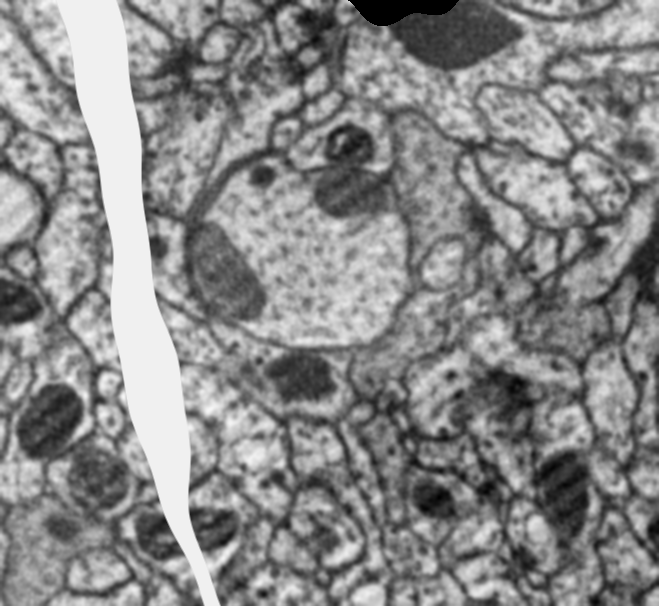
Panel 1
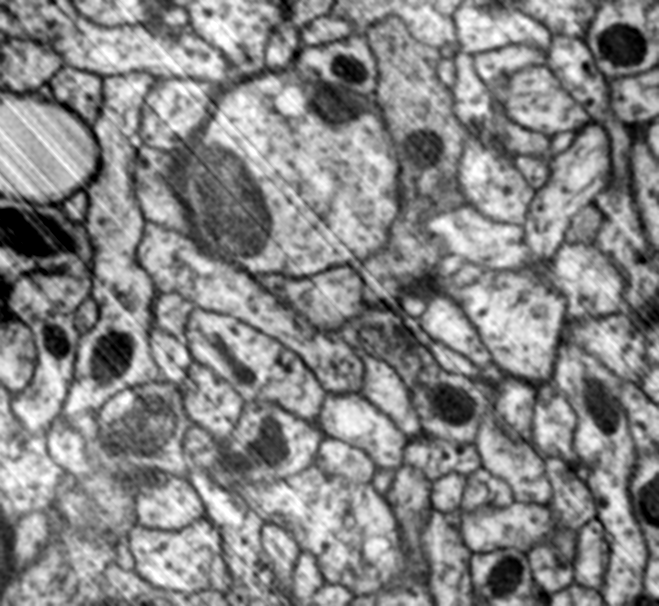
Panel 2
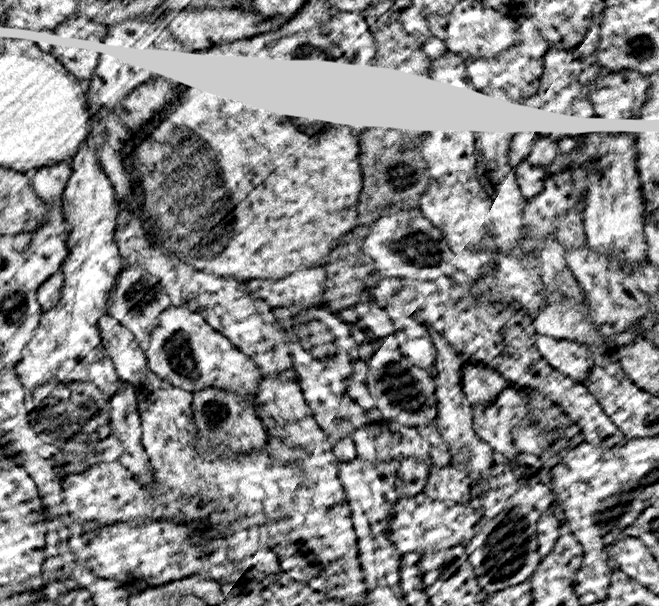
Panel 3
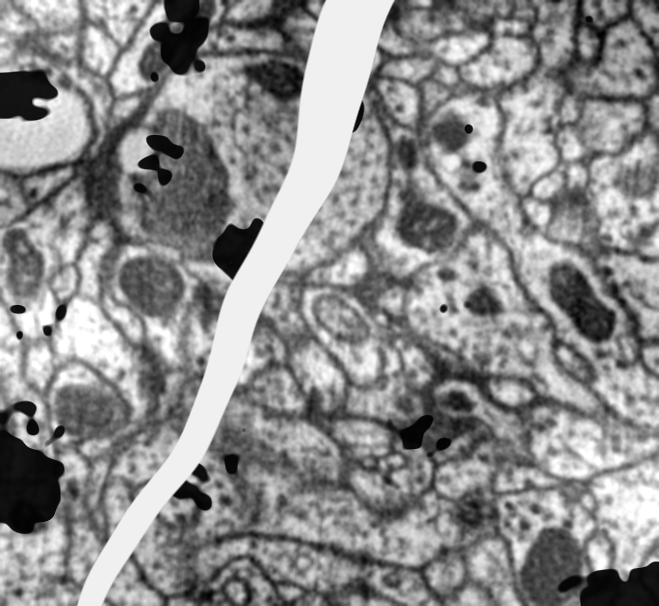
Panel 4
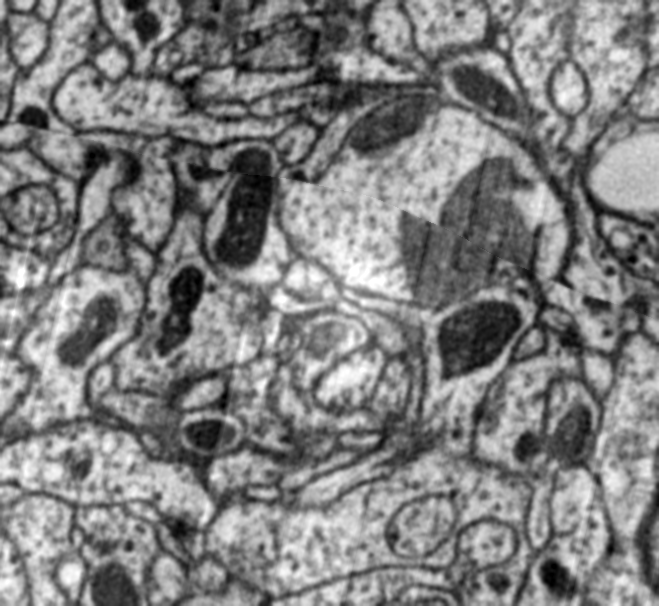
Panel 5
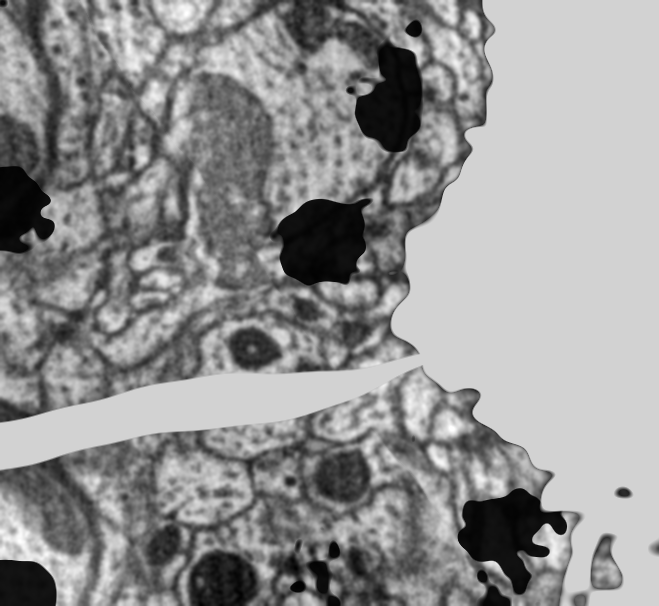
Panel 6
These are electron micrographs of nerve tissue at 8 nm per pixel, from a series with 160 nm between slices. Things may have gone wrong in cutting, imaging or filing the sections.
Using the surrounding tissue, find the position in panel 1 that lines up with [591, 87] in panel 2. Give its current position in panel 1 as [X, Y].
[612, 188]

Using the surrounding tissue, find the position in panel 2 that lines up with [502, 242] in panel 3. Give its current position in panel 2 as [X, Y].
[521, 241]

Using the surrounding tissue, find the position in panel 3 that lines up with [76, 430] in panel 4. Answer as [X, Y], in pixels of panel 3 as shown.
[53, 436]

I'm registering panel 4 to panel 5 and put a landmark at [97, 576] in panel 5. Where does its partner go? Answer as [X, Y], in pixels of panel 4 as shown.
[586, 550]

